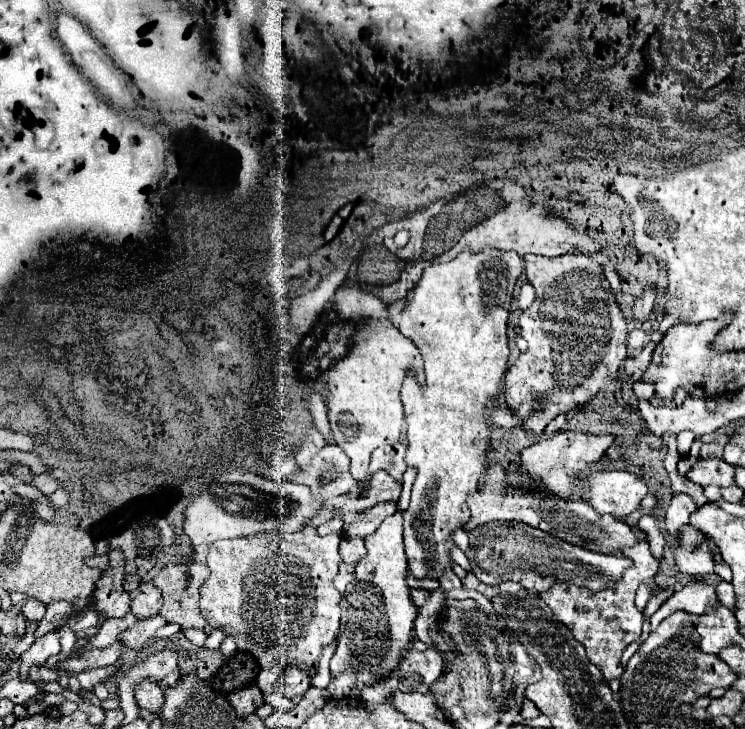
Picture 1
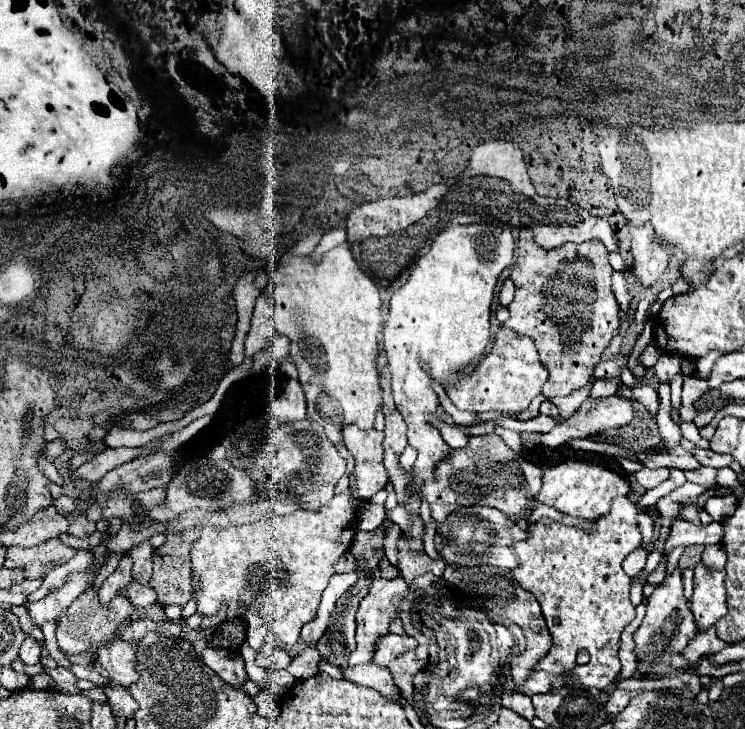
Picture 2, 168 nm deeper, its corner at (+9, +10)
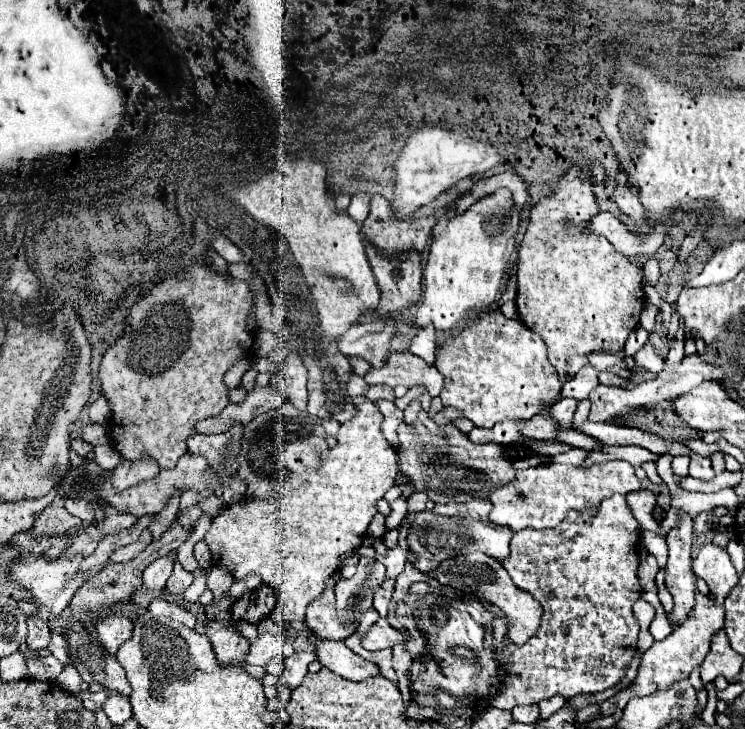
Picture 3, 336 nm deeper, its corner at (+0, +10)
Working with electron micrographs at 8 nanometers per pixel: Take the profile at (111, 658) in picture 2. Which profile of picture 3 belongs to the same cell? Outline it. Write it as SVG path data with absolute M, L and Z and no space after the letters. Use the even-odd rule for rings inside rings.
M106 614L98 618L96 632L100 634L102 644L110 654L116 654L118 648L130 640L132 636L132 622L124 614Z

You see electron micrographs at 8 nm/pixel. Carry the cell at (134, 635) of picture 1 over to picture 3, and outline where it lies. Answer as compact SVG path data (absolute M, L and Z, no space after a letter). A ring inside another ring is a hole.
M160 556L154 562L150 562L144 570L144 586L148 590L160 592L166 586L166 580L170 578L174 568L174 560L170 556Z

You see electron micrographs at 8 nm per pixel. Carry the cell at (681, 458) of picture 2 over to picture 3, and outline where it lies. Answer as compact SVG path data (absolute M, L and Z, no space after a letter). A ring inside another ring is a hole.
M602 446L600 450L588 452L586 460L582 462L582 468L588 468L588 466L600 464L600 462L608 462L608 460L626 460L626 462L630 462L634 468L638 468L638 466L642 466L642 464L648 462L648 460L656 462L658 456L646 452L646 450L640 448L640 446Z

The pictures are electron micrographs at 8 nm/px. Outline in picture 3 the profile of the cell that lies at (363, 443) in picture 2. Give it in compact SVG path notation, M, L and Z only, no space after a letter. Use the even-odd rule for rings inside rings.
M368 400L358 404L356 416L340 424L336 436L338 444L334 448L328 448L316 472L306 472L304 484L284 482L276 498L268 500L244 498L232 506L226 506L218 516L214 516L212 526L204 536L204 542L212 552L214 564L224 566L228 572L232 572L236 580L254 572L262 576L264 584L276 586L282 592L274 608L274 614L280 616L290 626L304 622L304 612L308 602L312 602L318 594L322 594L324 580L340 566L338 554L356 550L362 544L366 528L372 522L372 516L376 514L374 508L376 500L380 500L388 492L388 488L394 486L394 478L398 472L396 452L384 438L380 422L382 414L374 402Z

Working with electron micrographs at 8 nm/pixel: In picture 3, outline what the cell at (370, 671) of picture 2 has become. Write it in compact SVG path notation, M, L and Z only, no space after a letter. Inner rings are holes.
M316 638L316 658L328 670L348 678L348 680L366 680L378 674L378 666L356 656L344 642Z

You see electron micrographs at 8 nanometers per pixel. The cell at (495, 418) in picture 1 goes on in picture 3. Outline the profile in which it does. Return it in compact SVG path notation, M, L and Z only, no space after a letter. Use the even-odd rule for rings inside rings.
M500 308L480 314L456 336L446 338L436 350L434 366L444 376L442 404L460 410L476 428L492 428L506 418L532 418L546 402L560 400L562 382L548 362L542 338L522 322L506 318ZM462 332L480 332L482 336L474 344L466 344Z

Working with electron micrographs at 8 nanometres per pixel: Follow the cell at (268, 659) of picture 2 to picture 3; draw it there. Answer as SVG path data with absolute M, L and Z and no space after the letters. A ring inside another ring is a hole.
M260 634L250 644L250 650L248 650L248 656L246 656L246 664L266 666L274 656L288 658L288 656L292 656L292 652L294 652L294 648L292 648L292 644L284 636Z

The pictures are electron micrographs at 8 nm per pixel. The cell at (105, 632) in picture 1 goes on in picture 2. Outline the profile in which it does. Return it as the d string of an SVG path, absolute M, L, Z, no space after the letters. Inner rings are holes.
M125 556L119 562L119 568L105 580L103 588L99 590L99 598L103 602L103 606L109 606L111 598L115 598L115 594L119 594L119 590L127 590L127 586L133 582L131 576L131 558Z

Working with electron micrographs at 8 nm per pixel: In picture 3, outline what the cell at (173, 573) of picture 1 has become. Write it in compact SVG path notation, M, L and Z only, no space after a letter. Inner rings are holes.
M190 506L190 508L178 512L178 520L184 520L184 526L192 530L192 528L194 528L194 522L196 522L196 518L198 518L200 514L202 514L202 510L200 510L198 506Z

